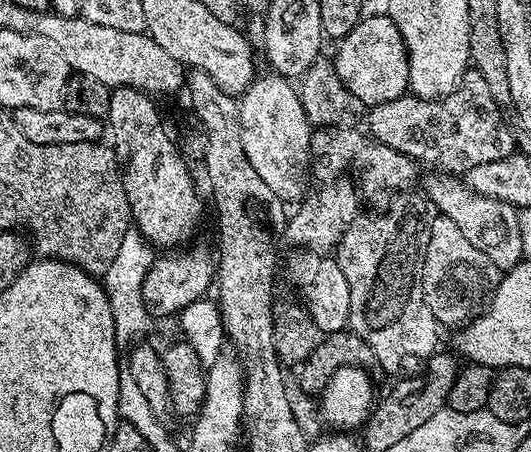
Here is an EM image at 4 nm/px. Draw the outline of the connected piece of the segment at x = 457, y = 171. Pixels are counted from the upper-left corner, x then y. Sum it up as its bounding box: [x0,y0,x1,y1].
[367,67,515,175]

